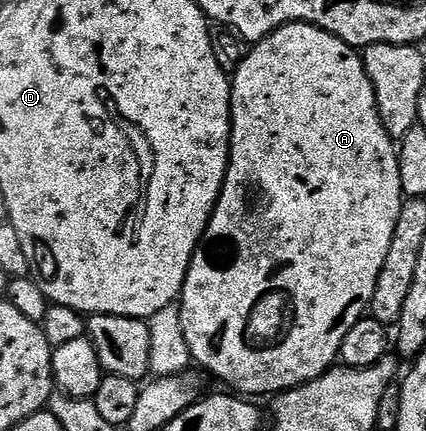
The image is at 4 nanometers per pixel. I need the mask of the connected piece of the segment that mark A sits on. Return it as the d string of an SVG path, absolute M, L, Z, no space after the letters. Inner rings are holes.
M290 22L280 29L274 30L260 41L253 43L249 47L248 53L239 61L238 69L233 71L232 81L230 83L230 163L226 169L226 179L222 185L222 191L218 197L218 202L214 206L214 211L210 217L210 222L206 226L204 236L192 256L192 264L188 268L188 276L182 285L180 295L180 309L182 312L182 323L184 324L184 340L188 340L190 357L195 363L198 362L207 375L215 374L222 382L227 382L231 391L237 392L242 396L254 396L250 394L270 394L277 396L283 394L286 390L291 390L297 386L302 386L305 382L311 382L329 370L331 366L339 361L344 344L344 336L369 311L372 292L376 292L376 280L380 276L380 268L384 268L384 259L388 256L388 248L392 248L392 232L396 232L396 220L400 216L400 208L404 201L402 185L400 184L400 164L398 163L398 151L396 149L395 139L391 138L390 133L384 128L380 120L380 112L376 104L374 95L374 85L372 80L368 80L366 65L362 63L361 53L355 47L344 44L336 36L324 32L319 26L314 26L310 22Z

